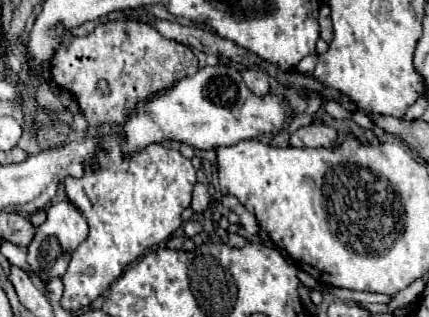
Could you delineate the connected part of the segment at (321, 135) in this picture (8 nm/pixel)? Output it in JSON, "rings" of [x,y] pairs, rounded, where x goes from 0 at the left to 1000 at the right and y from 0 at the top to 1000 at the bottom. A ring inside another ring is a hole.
{"rings":[[[727,385],[723,397],[699,404],[681,423],[676,454],[690,467],[769,467],[783,454],[788,416],[755,385]]]}

